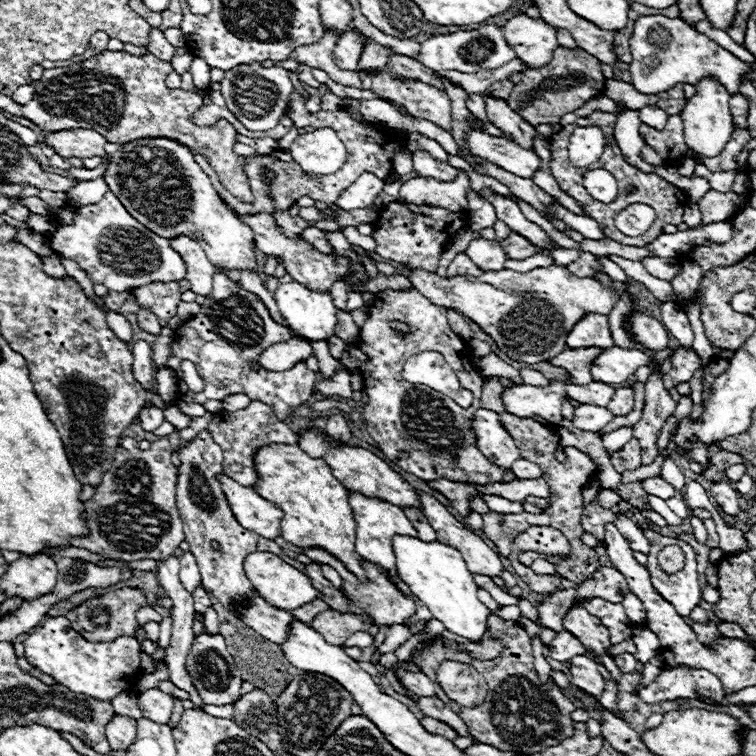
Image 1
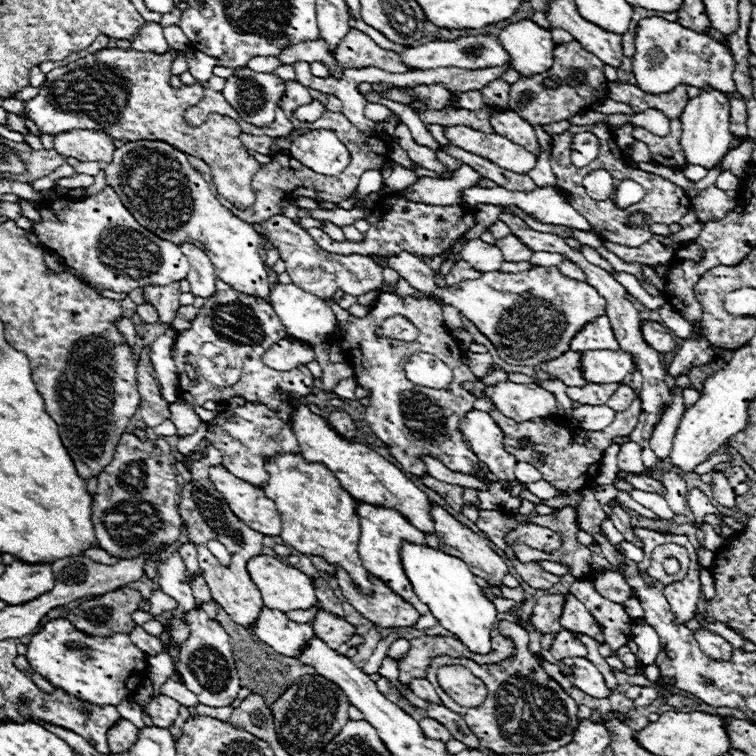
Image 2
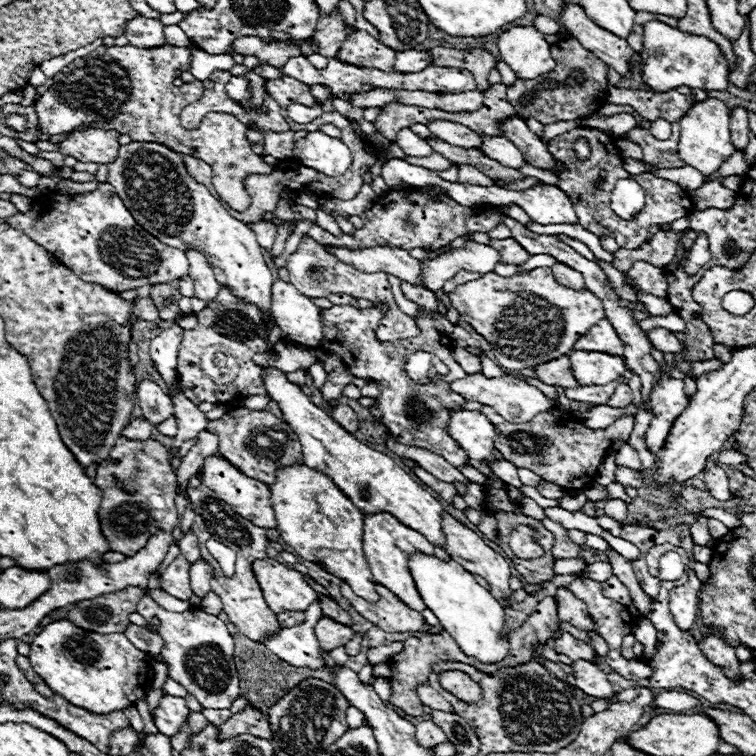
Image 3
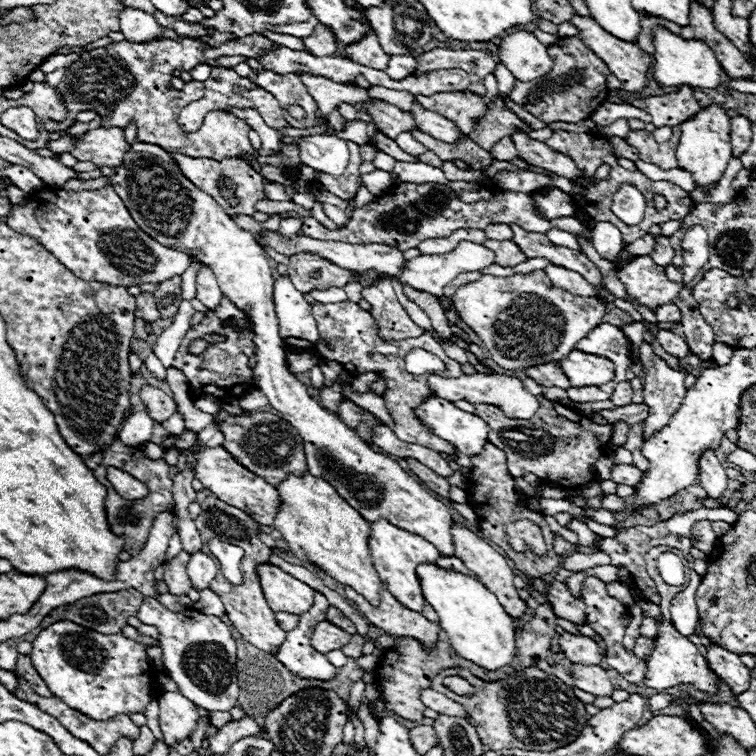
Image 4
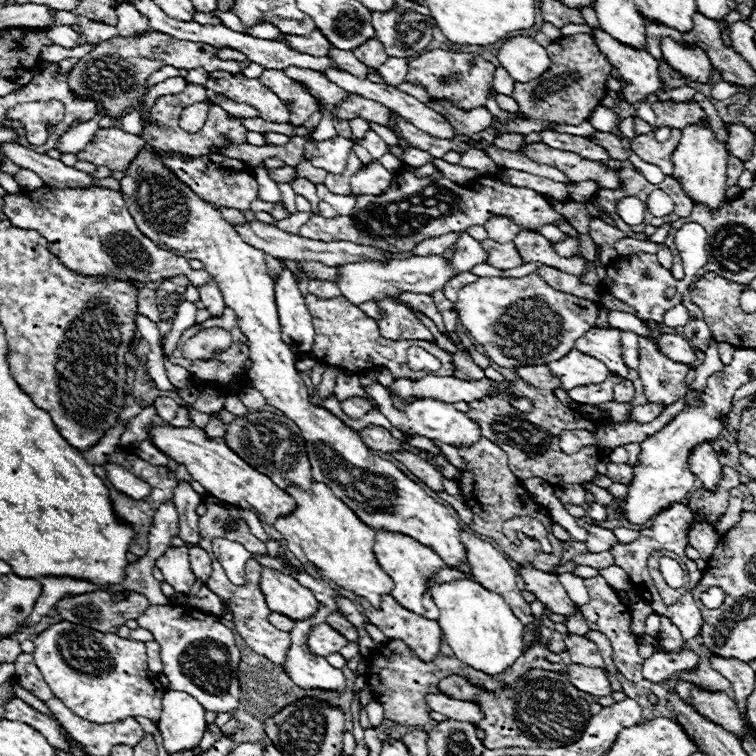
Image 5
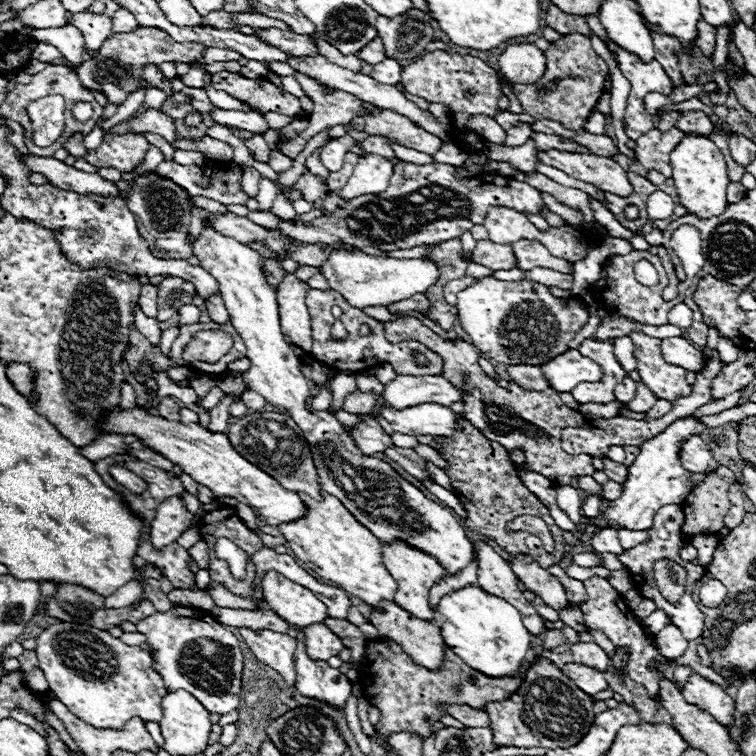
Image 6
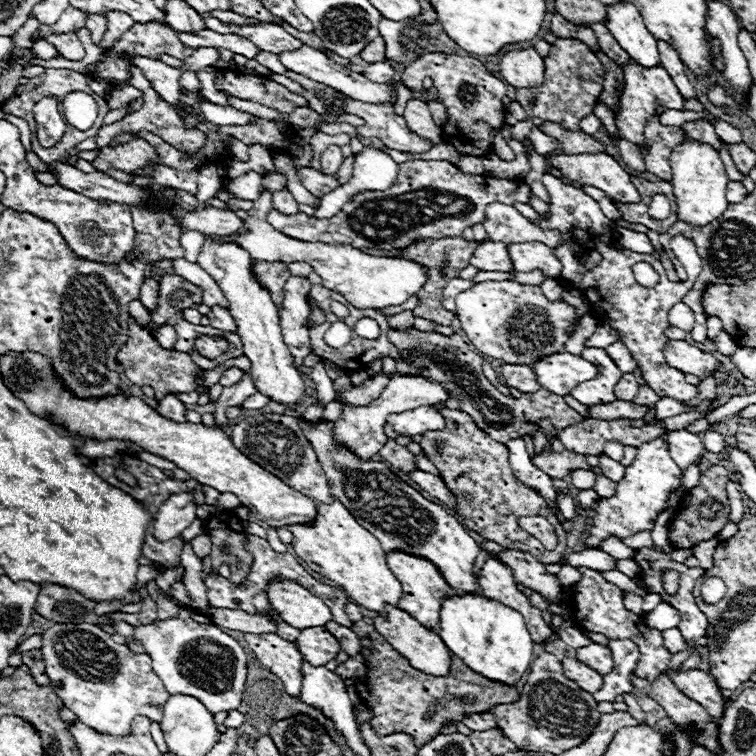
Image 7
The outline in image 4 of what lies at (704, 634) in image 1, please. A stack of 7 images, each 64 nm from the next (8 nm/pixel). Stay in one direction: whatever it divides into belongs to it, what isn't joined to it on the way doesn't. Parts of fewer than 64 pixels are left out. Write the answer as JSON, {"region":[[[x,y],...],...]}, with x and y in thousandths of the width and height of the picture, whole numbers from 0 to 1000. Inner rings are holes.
{"region":[[[939,854],[934,873],[939,884],[968,910],[971,918],[987,915],[992,907],[992,884],[981,878],[979,868],[960,862],[952,854]]]}

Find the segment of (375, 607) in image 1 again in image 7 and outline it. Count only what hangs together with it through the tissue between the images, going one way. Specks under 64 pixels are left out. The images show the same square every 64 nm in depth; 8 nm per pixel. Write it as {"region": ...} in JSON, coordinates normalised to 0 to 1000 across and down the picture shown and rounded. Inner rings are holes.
{"region":[[[511,802],[511,810],[513,810],[511,817],[505,817],[505,815],[495,817],[495,828],[508,841],[508,847],[513,847],[513,852],[519,852],[545,878],[545,884],[571,892],[571,894],[590,894],[595,889],[598,870],[595,870],[595,860],[590,857],[585,844],[577,836],[553,825],[542,812],[537,812],[534,807],[529,807],[524,802]]]}

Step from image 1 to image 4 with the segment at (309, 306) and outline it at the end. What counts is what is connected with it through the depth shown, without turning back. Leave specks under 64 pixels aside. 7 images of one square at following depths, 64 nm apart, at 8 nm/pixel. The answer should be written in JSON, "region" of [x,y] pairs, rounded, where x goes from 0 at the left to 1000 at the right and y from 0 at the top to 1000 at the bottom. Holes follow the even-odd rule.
{"region":[[[368,365],[362,376],[362,405],[370,426],[370,444],[386,460],[410,463],[423,447],[410,402],[389,381],[381,365]]]}

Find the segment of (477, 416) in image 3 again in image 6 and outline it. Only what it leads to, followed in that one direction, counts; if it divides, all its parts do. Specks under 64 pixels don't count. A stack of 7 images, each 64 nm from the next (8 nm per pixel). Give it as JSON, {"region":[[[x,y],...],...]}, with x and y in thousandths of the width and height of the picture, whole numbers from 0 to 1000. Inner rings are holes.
{"region":[[[474,492],[471,495],[471,508],[479,519],[497,519],[500,524],[508,519],[508,508],[503,508],[495,497],[489,497],[487,492]],[[556,534],[534,542],[511,540],[505,548],[521,571],[542,577],[598,577],[603,566],[603,548],[585,534]]]}

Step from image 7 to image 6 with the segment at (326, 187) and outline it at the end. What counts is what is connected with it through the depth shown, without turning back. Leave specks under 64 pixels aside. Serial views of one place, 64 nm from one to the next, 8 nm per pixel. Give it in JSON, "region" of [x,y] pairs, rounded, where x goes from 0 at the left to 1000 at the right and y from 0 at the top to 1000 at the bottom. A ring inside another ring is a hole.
{"region":[[[407,225],[394,235],[392,249],[399,251],[399,257],[402,257],[402,262],[405,262],[407,267],[418,267],[421,262],[426,262],[426,259],[434,254],[431,235],[415,233],[415,230],[410,230]]]}

